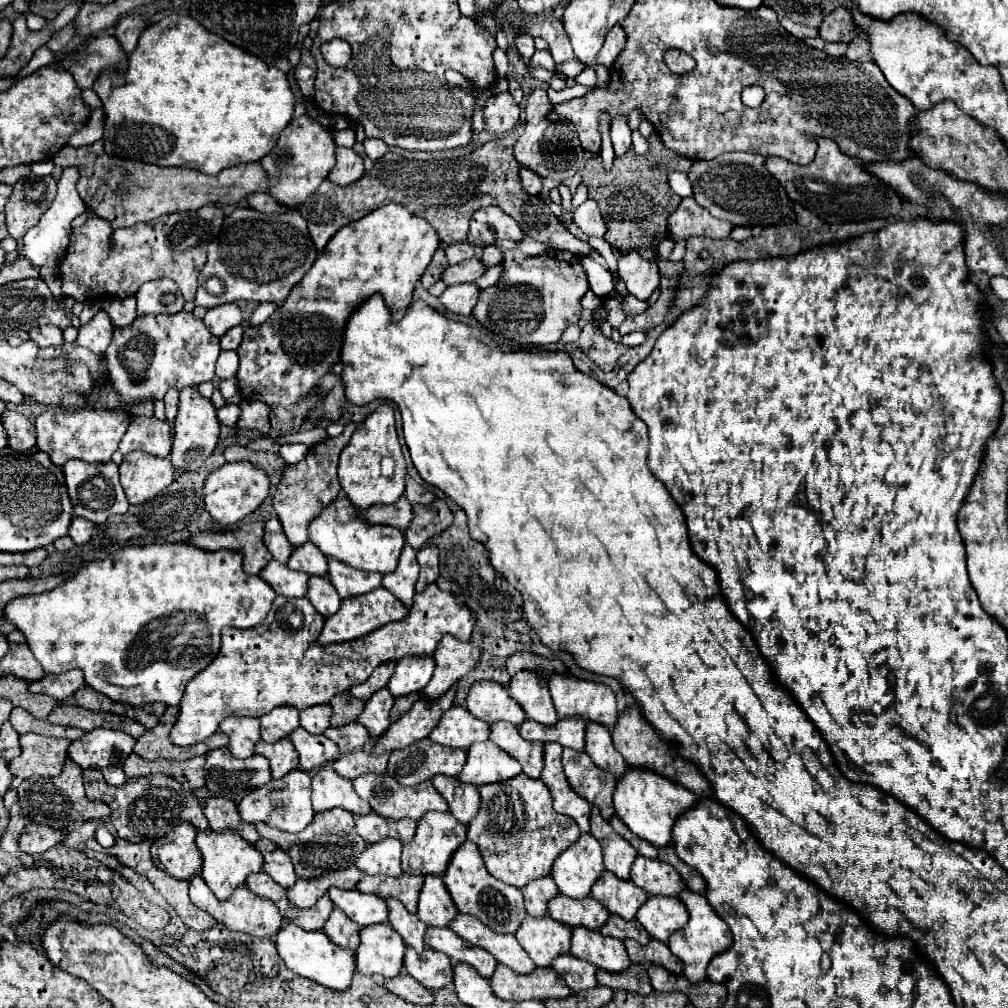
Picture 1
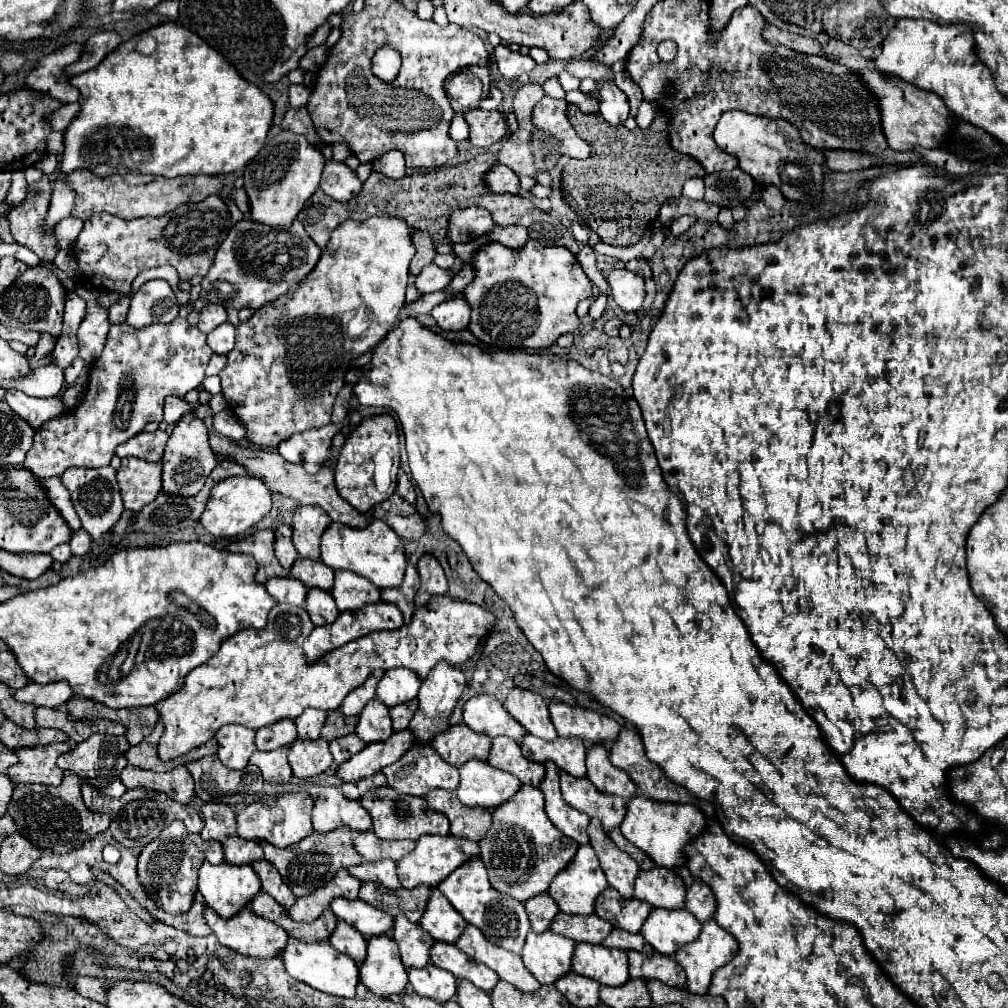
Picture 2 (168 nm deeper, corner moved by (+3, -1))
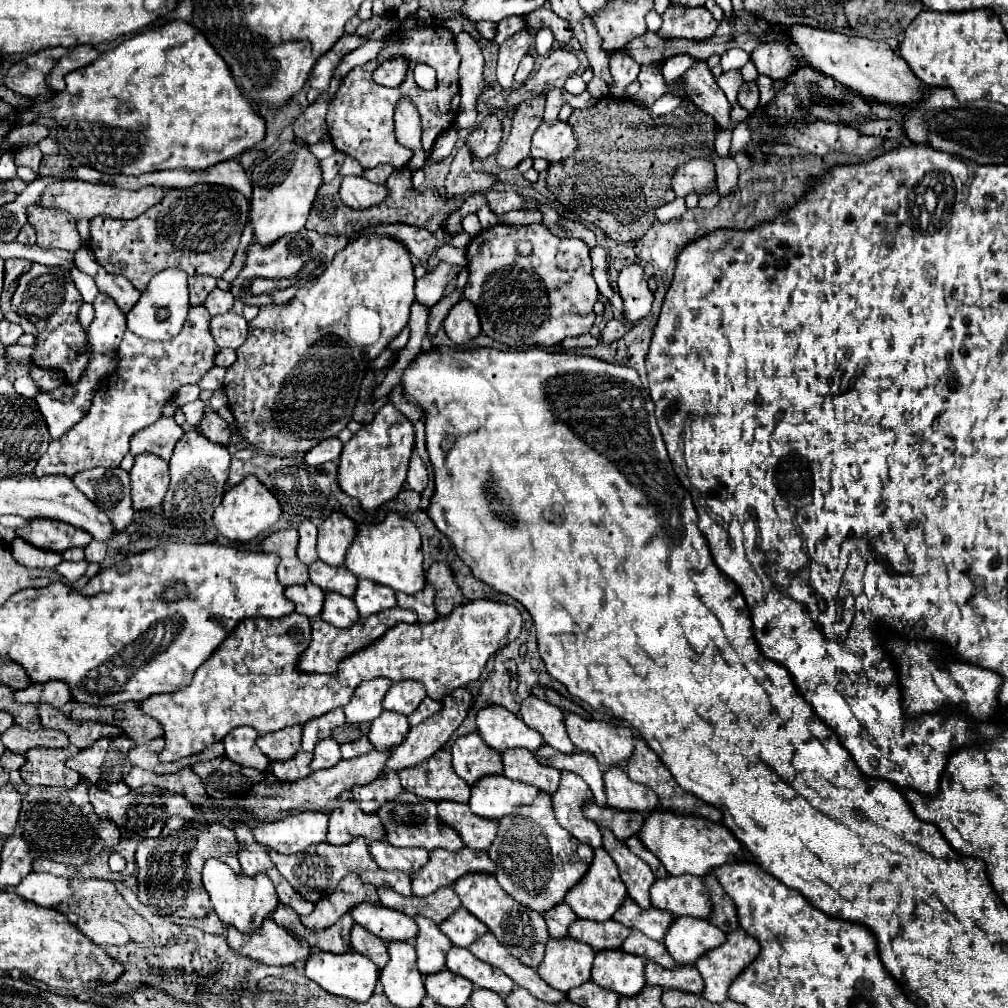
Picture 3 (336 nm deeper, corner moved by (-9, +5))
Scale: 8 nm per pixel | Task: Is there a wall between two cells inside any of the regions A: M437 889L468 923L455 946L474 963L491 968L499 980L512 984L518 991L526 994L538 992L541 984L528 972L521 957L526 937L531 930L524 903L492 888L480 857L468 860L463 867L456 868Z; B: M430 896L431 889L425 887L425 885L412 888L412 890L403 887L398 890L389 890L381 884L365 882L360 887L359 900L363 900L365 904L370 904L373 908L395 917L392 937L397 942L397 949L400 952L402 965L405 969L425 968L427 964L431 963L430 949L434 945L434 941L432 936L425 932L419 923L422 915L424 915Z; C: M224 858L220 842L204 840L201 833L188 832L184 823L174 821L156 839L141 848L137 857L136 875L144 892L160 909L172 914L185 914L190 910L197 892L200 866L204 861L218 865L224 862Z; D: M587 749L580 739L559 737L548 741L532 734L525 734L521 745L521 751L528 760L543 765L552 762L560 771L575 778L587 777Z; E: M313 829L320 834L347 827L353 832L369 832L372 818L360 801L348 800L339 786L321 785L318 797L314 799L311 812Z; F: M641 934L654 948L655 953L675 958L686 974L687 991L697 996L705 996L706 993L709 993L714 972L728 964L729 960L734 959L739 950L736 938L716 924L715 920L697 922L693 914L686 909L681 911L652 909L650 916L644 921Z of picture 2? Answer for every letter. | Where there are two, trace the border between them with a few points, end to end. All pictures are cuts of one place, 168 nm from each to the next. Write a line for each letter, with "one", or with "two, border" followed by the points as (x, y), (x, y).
A: two, border (468, 925), (473, 925), (490, 942), (520, 955)
B: two, border (394, 916), (402, 914), (409, 921), (419, 923)
C: one
D: one
E: one
F: two, border (702, 923), (697, 938), (680, 947), (674, 956)

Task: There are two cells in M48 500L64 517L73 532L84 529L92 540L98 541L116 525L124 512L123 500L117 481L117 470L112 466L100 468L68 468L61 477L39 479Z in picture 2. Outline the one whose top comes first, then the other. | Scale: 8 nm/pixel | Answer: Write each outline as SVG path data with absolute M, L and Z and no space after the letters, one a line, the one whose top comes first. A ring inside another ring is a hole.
M112 466L68 468L62 474L61 482L69 491L72 505L80 518L82 529L88 532L94 542L107 534L119 521L125 508L118 487L117 470Z
M51 477L48 479L39 479L40 487L45 490L48 500L58 510L60 516L64 517L66 524L73 532L82 529L80 518L74 509L68 489L61 482L61 477Z

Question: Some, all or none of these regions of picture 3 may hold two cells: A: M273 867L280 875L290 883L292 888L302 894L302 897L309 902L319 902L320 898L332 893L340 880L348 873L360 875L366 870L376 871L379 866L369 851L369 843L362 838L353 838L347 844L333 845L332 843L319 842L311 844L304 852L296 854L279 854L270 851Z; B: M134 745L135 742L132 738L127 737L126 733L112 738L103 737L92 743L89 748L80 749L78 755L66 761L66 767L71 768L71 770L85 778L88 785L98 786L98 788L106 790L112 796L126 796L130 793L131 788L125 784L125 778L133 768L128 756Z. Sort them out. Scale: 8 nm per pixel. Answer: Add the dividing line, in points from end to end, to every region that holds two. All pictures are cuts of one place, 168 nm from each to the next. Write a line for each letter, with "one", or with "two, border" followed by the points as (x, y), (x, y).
A: one
B: one

